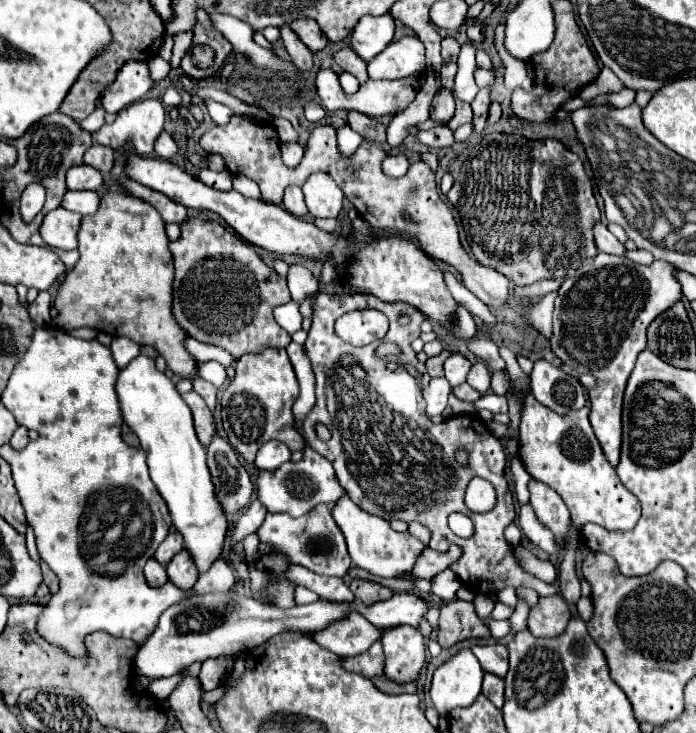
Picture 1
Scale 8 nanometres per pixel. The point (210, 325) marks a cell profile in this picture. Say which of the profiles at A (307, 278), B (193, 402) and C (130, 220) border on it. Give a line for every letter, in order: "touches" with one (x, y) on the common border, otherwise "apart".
A: touches (288, 287)
B: apart
C: touches (172, 291)

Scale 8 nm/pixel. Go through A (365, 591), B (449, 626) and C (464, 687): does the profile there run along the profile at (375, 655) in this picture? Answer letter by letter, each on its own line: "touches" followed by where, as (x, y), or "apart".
A: apart
B: apart
C: apart

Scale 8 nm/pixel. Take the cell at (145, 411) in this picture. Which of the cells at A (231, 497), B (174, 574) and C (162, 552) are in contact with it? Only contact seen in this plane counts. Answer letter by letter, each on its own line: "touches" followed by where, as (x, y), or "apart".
A: touches (213, 483)
B: touches (192, 560)
C: touches (182, 538)

